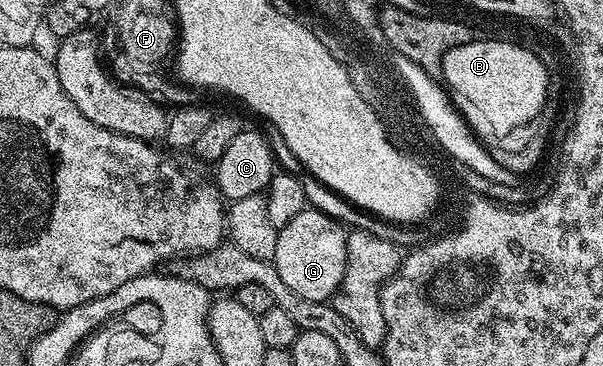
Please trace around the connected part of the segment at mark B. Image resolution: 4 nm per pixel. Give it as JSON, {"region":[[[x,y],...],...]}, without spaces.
{"region":[[[474,40],[445,52],[442,81],[469,105],[476,106],[499,136],[534,123],[547,98],[547,74],[541,60],[531,50],[510,40]]]}

